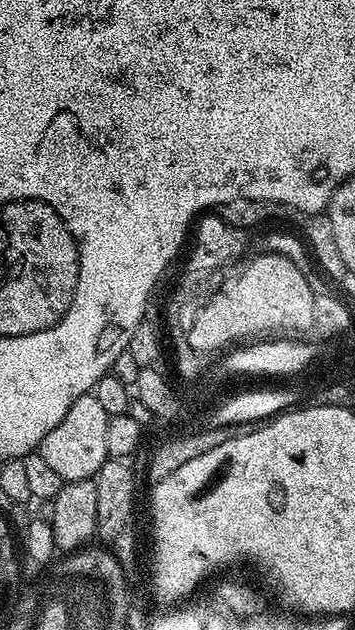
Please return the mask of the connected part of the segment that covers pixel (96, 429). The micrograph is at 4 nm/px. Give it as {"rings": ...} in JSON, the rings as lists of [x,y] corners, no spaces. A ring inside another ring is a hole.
{"rings":[[[83,394],[70,404],[70,412],[62,416],[62,420],[55,428],[50,428],[46,436],[40,441],[38,452],[58,476],[62,476],[64,482],[86,481],[95,479],[96,474],[102,468],[102,464],[108,461],[108,449],[106,448],[106,424],[109,414],[106,408],[94,395]]]}

